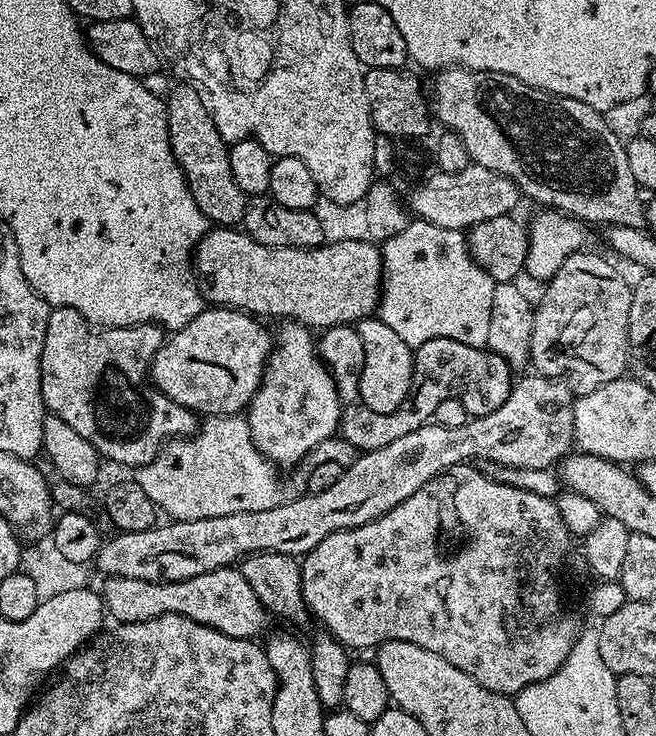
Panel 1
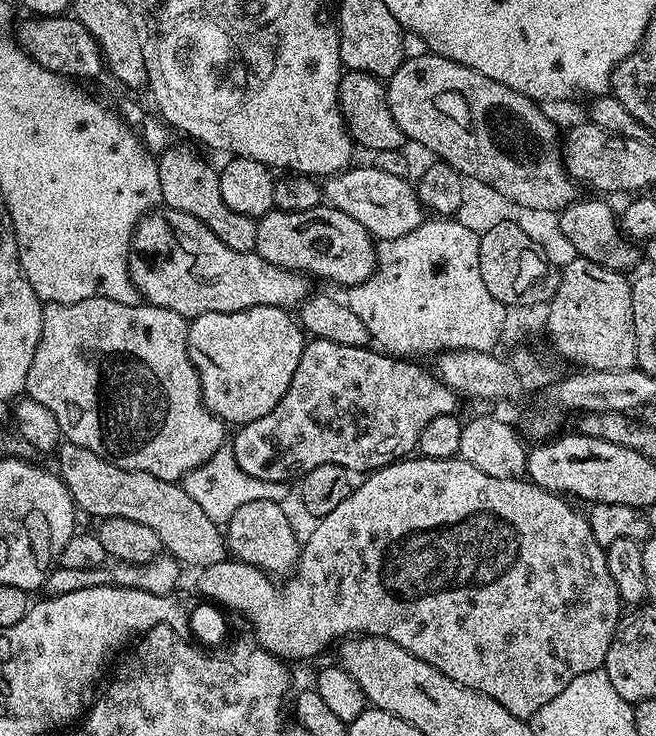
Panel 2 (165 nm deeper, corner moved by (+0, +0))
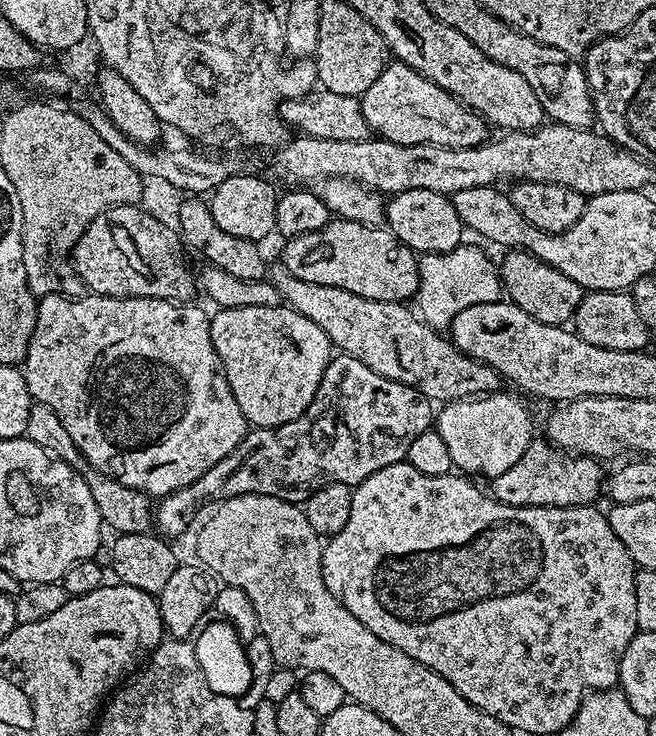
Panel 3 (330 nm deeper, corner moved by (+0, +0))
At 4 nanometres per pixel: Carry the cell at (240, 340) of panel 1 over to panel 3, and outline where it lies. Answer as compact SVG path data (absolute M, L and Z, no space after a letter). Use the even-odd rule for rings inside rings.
M287 306L222 308L215 314L217 316L211 317L210 338L214 342L214 350L218 350L218 358L224 367L226 382L230 382L230 390L234 398L238 398L238 406L249 425L275 430L286 422L300 417L306 406L310 406L322 382L322 374L326 374L326 366L334 355L334 345L322 330L322 326L314 326L310 318L298 314Z

